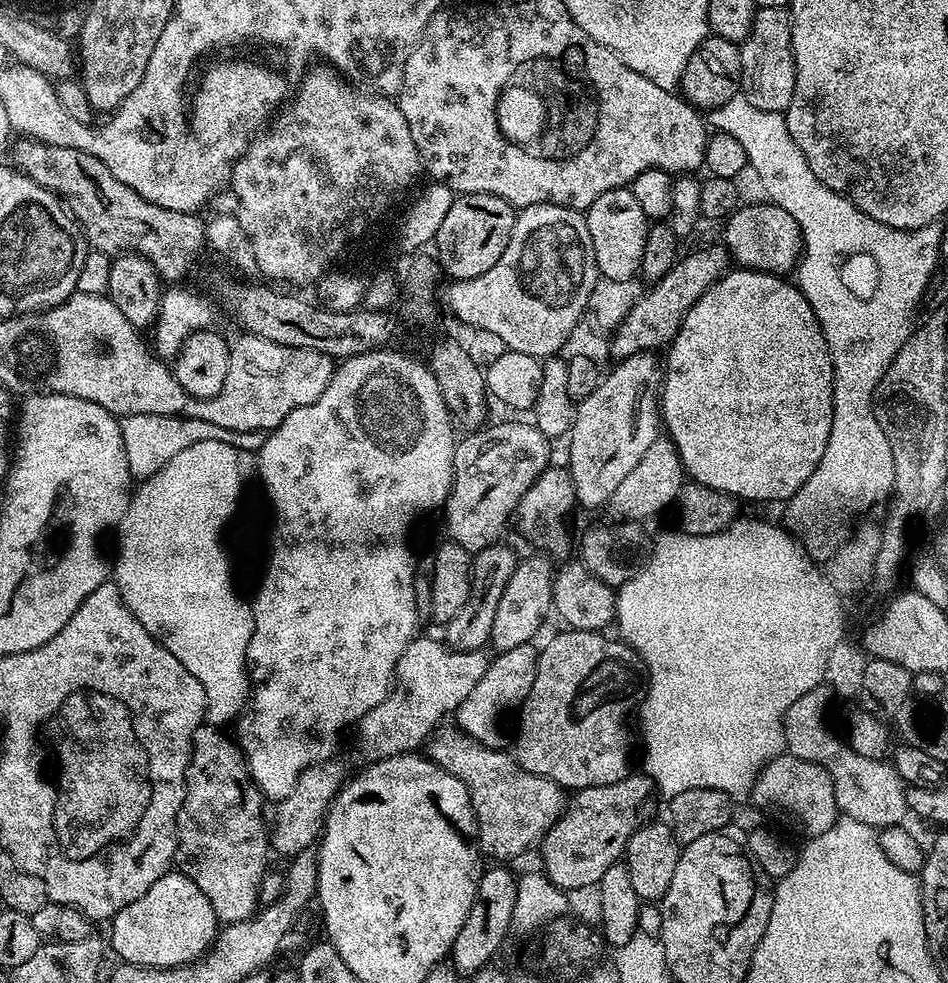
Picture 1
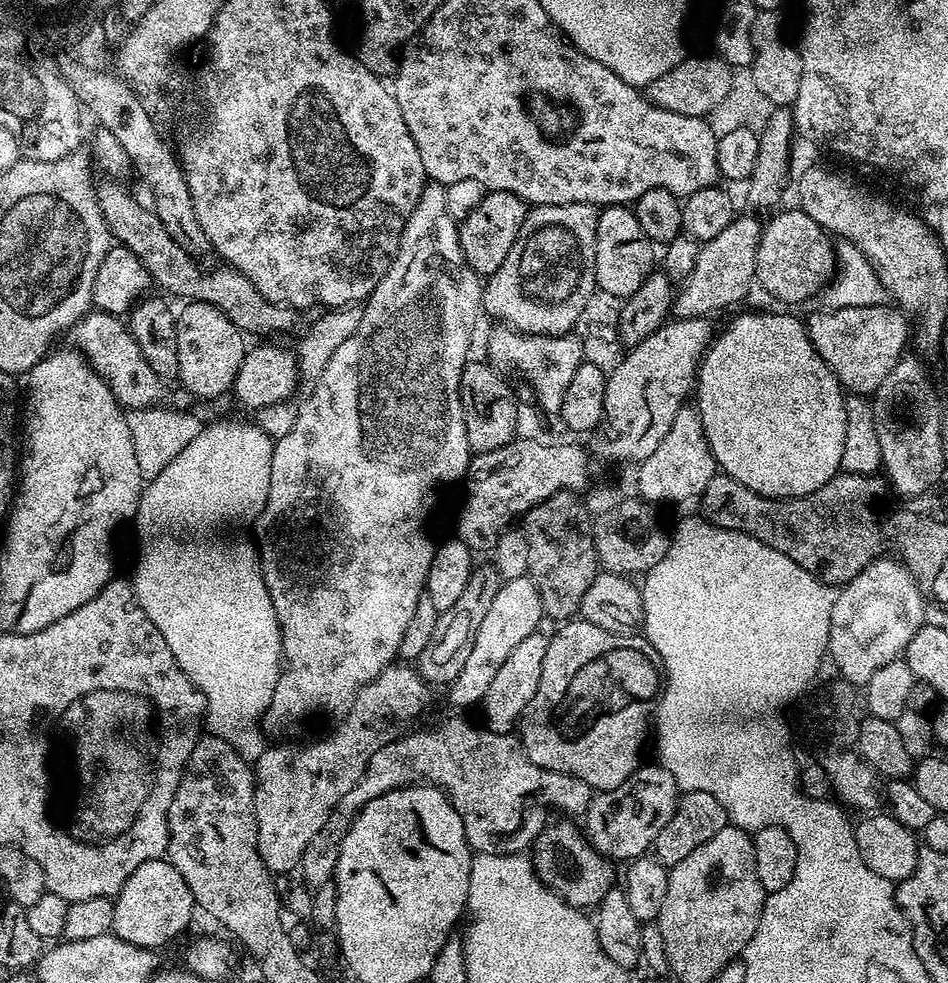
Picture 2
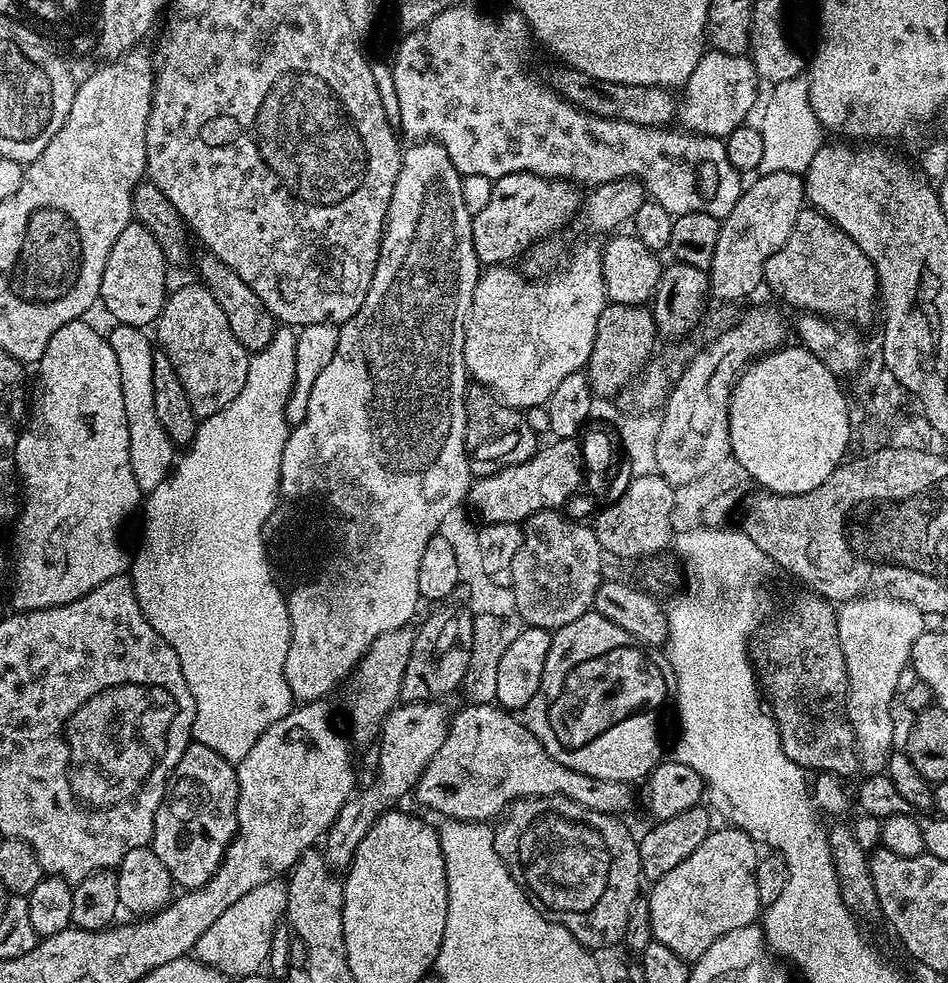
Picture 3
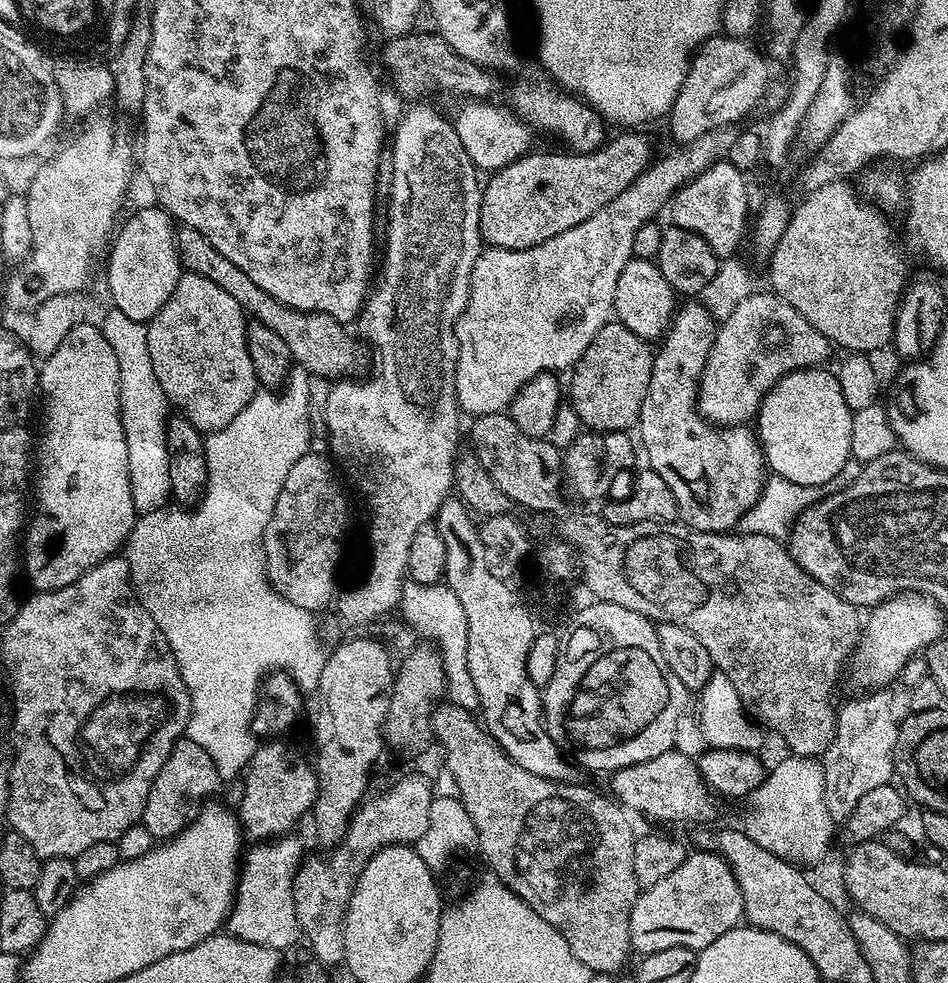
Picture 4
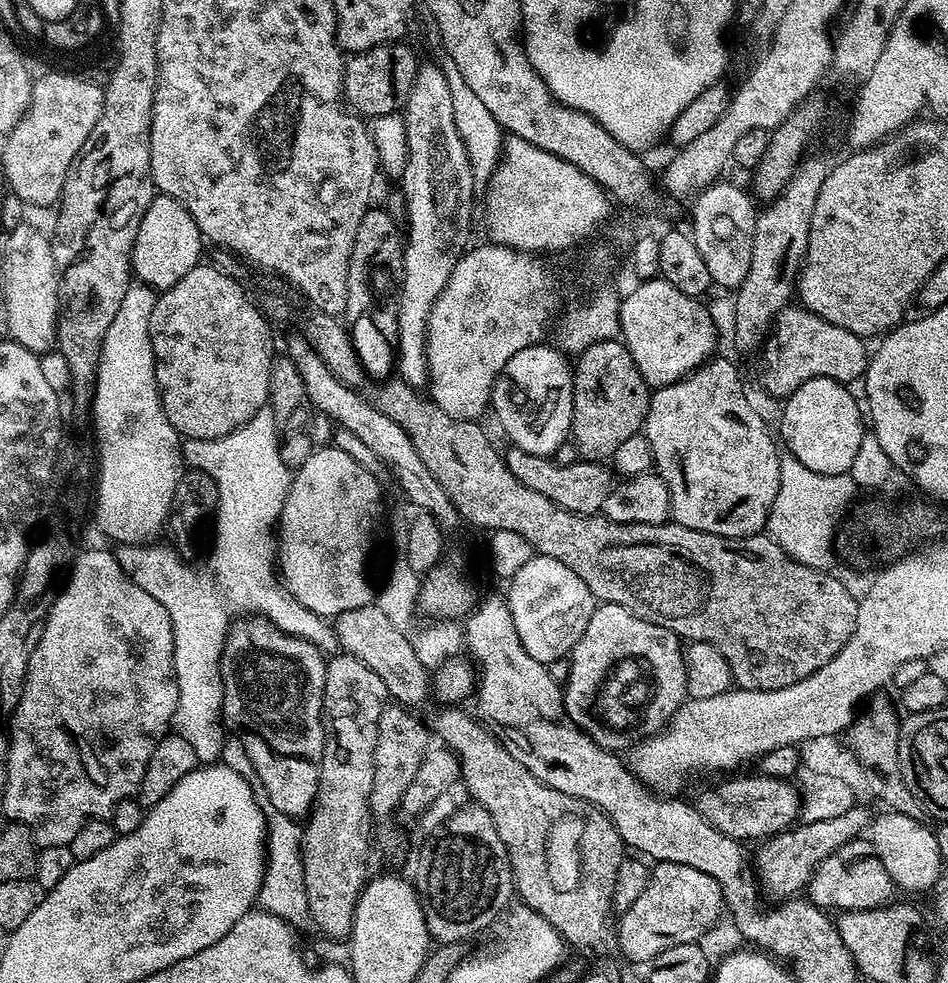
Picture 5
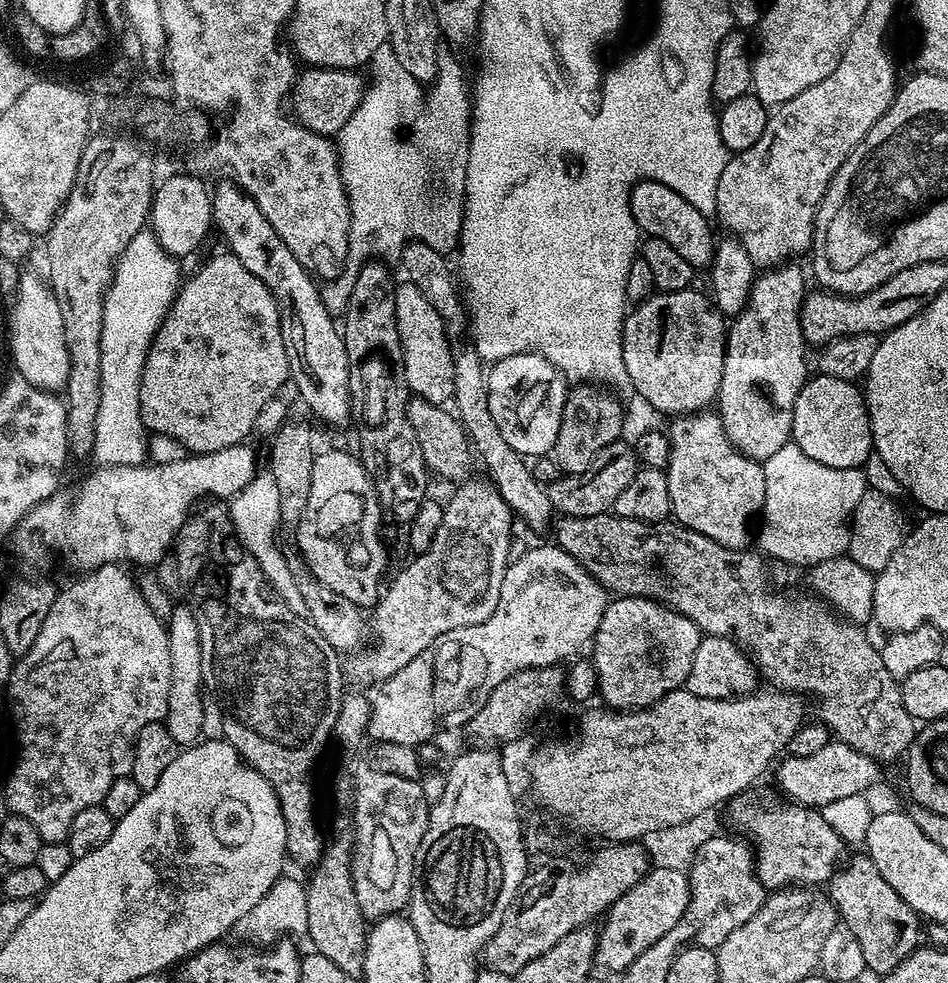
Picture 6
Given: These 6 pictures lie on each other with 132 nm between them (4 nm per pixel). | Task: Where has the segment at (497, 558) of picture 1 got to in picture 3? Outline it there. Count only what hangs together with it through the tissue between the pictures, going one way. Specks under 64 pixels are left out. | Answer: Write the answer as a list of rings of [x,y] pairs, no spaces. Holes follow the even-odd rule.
[[[467,607],[448,608],[434,613],[421,628],[415,629],[410,662],[406,662],[406,674],[402,674],[401,701],[439,701],[463,682],[472,662],[472,620]]]

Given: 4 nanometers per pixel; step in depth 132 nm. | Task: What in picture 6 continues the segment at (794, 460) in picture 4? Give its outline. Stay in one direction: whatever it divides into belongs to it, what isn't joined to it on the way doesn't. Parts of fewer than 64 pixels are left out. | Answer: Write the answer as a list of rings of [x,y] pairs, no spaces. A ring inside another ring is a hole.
[[[823,374],[813,375],[802,386],[794,402],[792,440],[814,462],[828,467],[860,468],[874,452],[868,406],[863,391],[856,387],[851,380]]]

